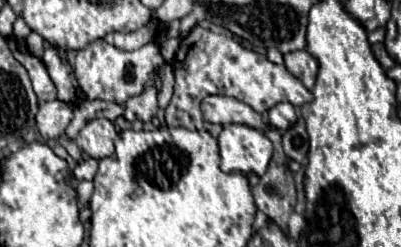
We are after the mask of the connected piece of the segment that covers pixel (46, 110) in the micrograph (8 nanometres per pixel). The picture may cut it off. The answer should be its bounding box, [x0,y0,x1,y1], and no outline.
[37,100,73,140]

